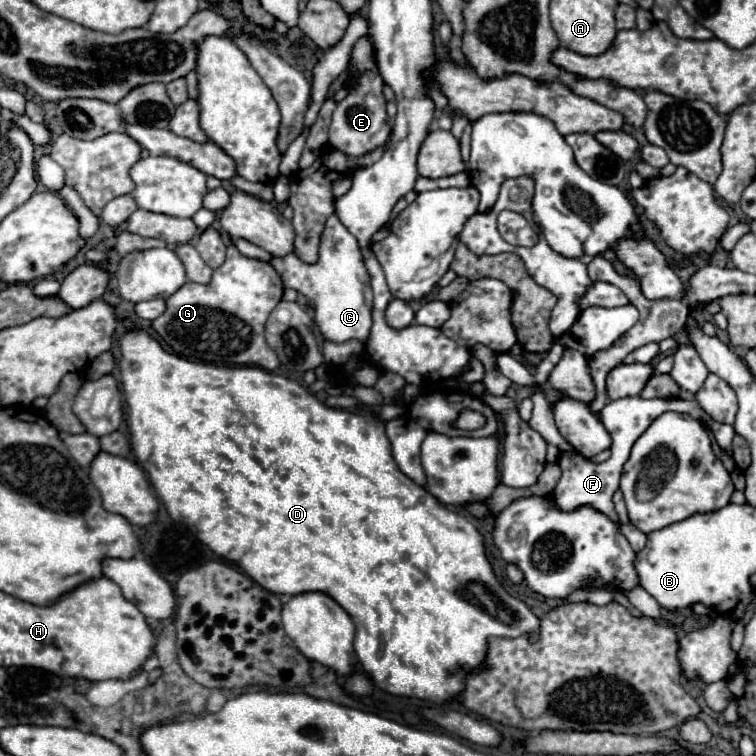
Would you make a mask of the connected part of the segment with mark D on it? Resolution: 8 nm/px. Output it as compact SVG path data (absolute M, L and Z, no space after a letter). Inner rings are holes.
M145 329L125 331L119 339L121 359L121 385L127 403L127 425L131 433L131 449L149 475L159 499L165 503L173 521L183 523L199 541L203 541L221 559L237 563L253 581L267 587L277 595L297 595L303 591L323 591L331 595L355 623L354 649L371 675L371 679L387 693L401 697L417 697L429 701L453 699L465 683L465 675L479 669L487 651L487 637L535 637L539 631L539 619L529 607L507 595L507 591L495 579L495 573L485 557L483 537L463 515L447 509L427 489L413 483L407 475L399 473L391 455L391 443L385 437L385 423L373 417L361 417L347 410L327 407L315 395L311 395L301 383L283 375L269 373L261 367L219 367L211 363L197 363L185 357L167 353L159 341ZM459 671L459 677L451 677Z

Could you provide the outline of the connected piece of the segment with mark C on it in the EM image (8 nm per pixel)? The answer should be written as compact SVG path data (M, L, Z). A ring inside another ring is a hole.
M331 215L325 223L319 241L319 257L317 263L305 263L297 255L273 257L273 269L281 275L285 287L291 287L305 297L309 297L315 305L315 323L325 341L345 343L349 339L357 339L361 343L367 341L373 317L373 291L369 285L369 273L365 269L361 249L357 239L341 225L341 221Z

